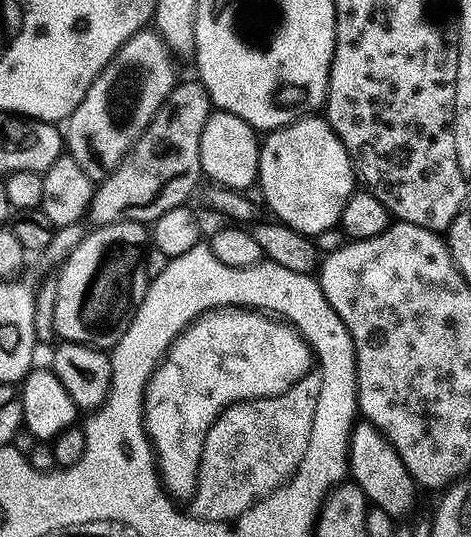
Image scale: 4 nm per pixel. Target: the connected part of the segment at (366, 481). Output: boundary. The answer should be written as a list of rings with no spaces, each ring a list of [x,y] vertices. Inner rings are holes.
[[[366,420],[352,426],[352,437],[348,441],[348,473],[369,502],[386,511],[386,515],[403,519],[417,508],[417,481],[411,477],[410,471],[406,471],[402,459],[398,459],[398,451],[394,451],[389,441]]]

